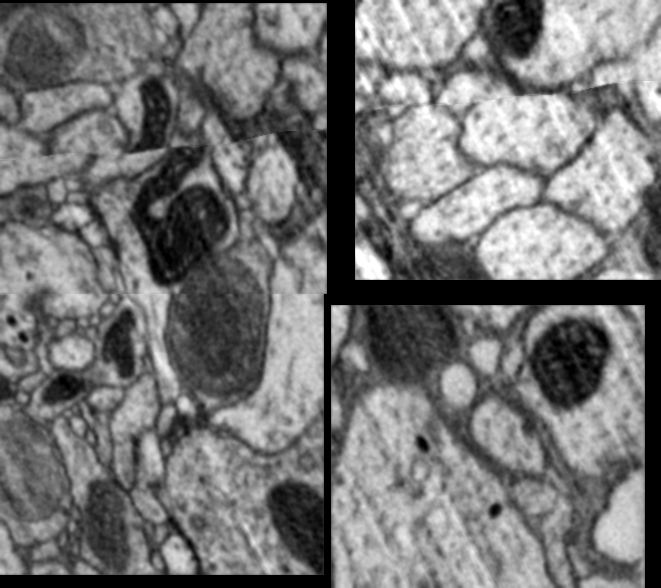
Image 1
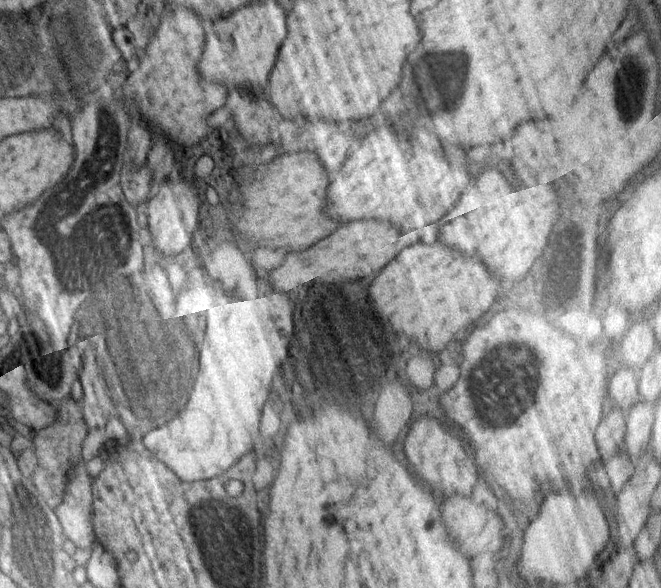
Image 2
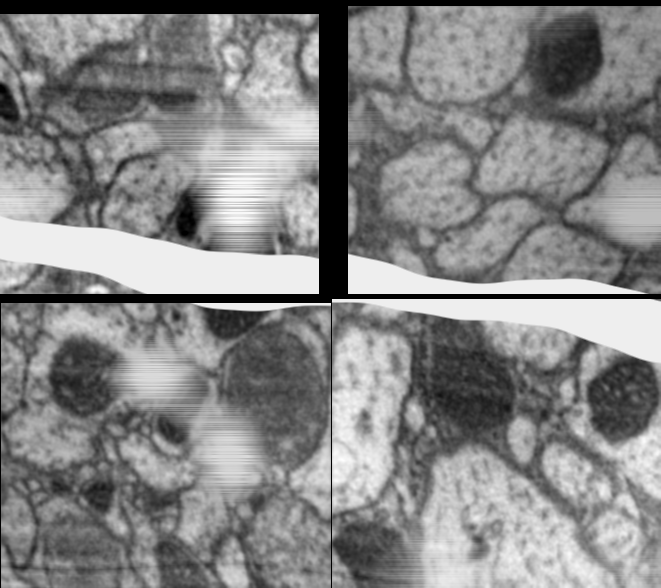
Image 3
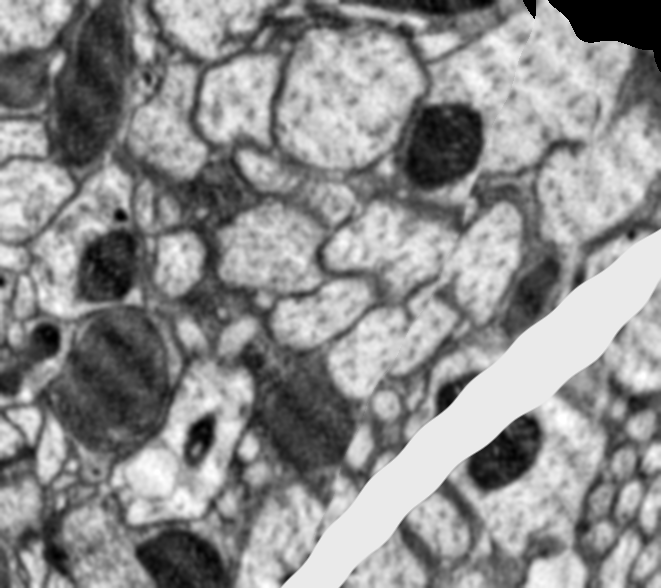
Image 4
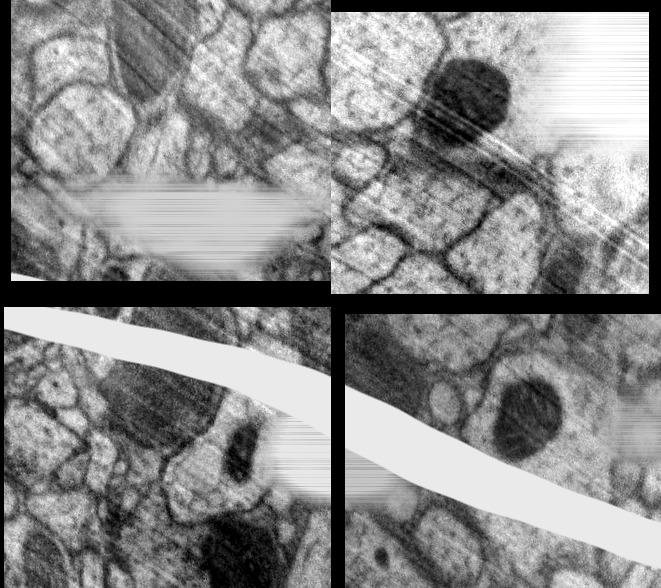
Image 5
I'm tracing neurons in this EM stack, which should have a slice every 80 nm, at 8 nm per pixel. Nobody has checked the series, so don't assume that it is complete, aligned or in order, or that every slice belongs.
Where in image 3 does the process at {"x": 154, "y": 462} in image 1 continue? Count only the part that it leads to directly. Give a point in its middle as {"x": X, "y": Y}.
{"x": 230, "y": 562}

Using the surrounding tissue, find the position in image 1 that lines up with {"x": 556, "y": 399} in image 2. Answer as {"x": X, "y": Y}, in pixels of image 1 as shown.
{"x": 618, "y": 383}

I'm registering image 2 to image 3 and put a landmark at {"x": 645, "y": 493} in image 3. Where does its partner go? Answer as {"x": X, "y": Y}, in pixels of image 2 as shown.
{"x": 505, "y": 496}

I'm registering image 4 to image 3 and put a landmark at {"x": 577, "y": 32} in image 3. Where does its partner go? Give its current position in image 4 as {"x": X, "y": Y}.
{"x": 464, "y": 115}

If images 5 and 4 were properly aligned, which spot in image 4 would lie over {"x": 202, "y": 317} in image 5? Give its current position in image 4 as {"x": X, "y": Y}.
{"x": 146, "y": 355}

